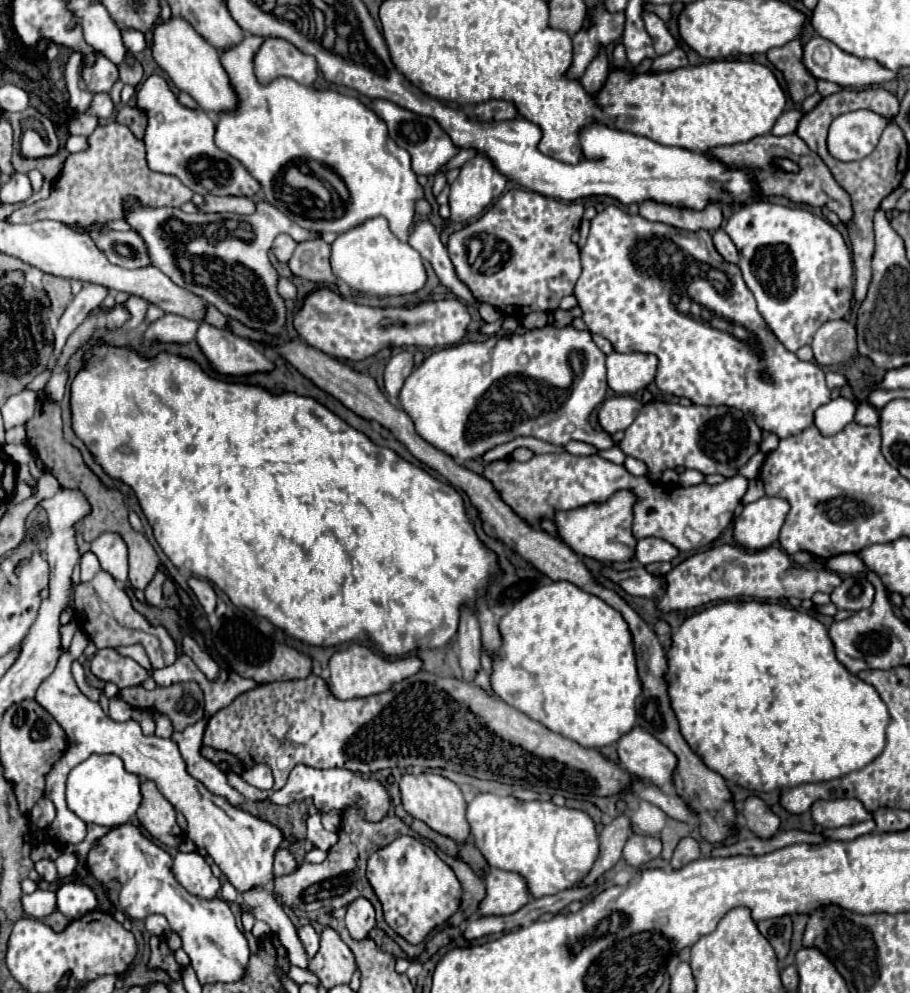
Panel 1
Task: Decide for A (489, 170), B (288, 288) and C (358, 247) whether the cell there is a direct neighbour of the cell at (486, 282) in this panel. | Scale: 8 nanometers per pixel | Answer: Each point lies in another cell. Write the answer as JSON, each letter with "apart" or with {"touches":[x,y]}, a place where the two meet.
{"A":{"touches":[484,210]},"B":"apart","C":"apart"}

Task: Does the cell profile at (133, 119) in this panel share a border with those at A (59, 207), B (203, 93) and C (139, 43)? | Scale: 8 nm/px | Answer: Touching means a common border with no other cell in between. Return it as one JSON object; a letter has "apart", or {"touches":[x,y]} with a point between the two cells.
{"A":{"touches":[129,128]},"B":"apart","C":"apart"}

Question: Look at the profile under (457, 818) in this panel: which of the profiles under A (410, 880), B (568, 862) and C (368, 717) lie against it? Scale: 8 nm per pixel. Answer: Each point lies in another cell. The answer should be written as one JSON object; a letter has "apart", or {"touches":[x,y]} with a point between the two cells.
{"A":"apart","B":{"touches":[467,821]},"C":{"touches":[416,771]}}

